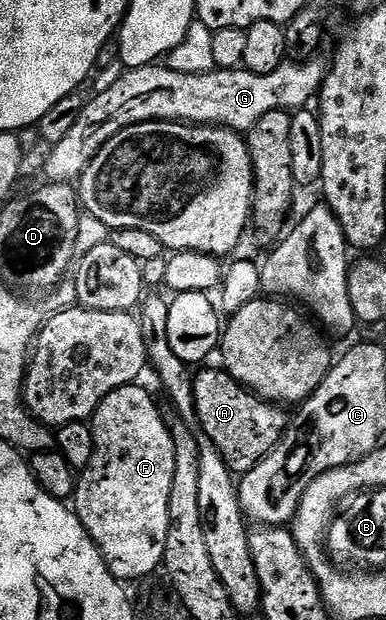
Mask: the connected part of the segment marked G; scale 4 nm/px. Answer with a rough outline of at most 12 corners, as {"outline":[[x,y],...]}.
{"outline":[[323,58],[247,69],[125,70],[51,148],[75,184],[122,129],[171,121],[246,133],[317,98]]}

